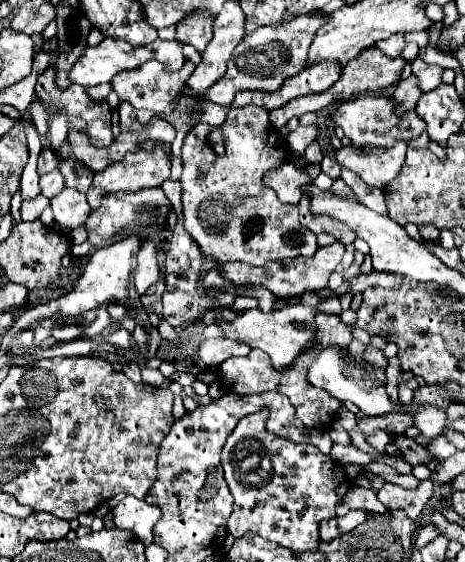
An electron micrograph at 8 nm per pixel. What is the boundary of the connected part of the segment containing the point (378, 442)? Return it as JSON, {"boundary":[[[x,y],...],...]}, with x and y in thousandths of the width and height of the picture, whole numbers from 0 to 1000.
{"boundary":[[[828,767],[802,770],[789,785],[794,785],[798,795],[806,795],[806,799],[815,799],[815,802],[828,802],[828,792],[845,792],[845,788],[849,788],[849,781],[845,781],[841,774],[832,774]]]}

